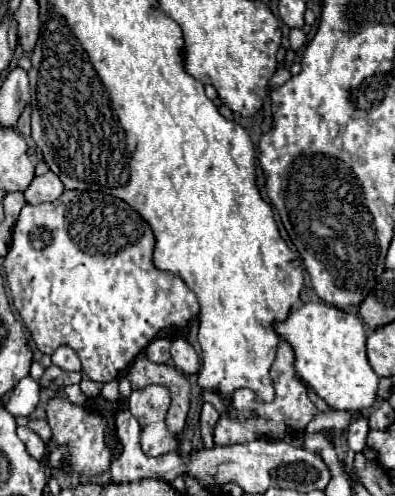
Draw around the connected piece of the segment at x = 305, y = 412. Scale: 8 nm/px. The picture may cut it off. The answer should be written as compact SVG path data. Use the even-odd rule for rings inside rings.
M287 340L279 342L277 360L271 366L271 378L273 378L273 384L275 384L275 400L269 402L269 404L257 402L257 398L251 390L237 390L233 394L233 404L229 406L229 416L221 416L219 422L217 422L215 444L219 444L219 446L243 444L243 442L251 442L251 440L263 438L263 436L283 438L291 430L293 432L303 430L313 420L313 416L317 414L317 408L309 400L307 388L295 376L293 350L291 350L291 344Z

